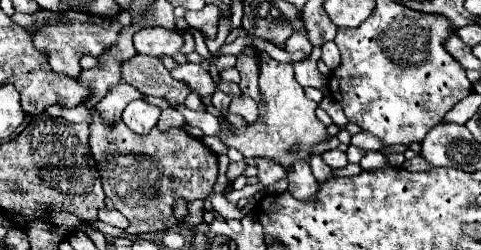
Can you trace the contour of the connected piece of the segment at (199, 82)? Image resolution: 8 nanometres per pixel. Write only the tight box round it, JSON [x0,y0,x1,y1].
[170,63,216,97]

